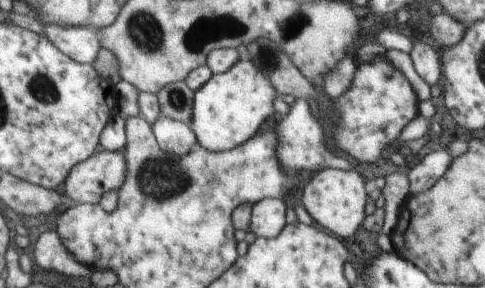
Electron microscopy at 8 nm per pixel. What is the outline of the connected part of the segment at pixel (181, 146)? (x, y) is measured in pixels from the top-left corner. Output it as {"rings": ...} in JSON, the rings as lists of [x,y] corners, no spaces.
{"rings":[[[160,116],[151,126],[163,152],[182,157],[198,144],[196,134],[187,123]]]}

